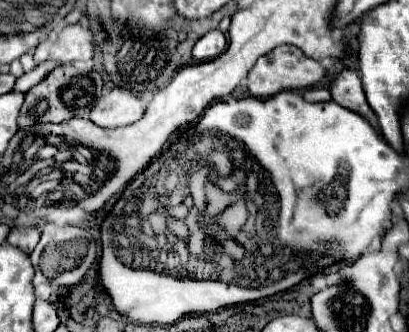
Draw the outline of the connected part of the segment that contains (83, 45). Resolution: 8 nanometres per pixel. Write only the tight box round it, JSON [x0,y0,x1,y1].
[34,24,94,66]

